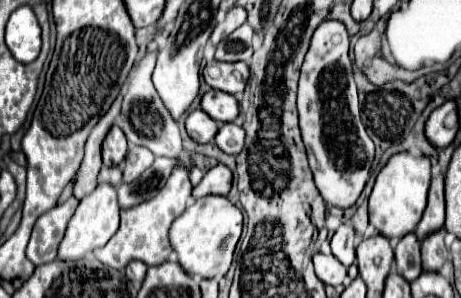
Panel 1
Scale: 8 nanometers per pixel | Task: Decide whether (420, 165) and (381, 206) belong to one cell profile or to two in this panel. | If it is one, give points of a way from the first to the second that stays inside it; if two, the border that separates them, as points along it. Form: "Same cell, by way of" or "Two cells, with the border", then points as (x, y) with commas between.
Same cell, by way of (384, 206)

